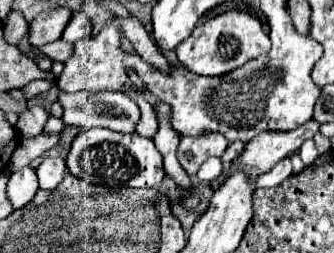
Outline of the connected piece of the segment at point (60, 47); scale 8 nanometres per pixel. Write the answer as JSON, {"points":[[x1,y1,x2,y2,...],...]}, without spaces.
{"points":[[57,40,57,42,51,42,47,46,41,46,39,52,51,56,51,60,59,60,59,62,65,62,71,54,73,54,73,46,63,42,63,40]]}

